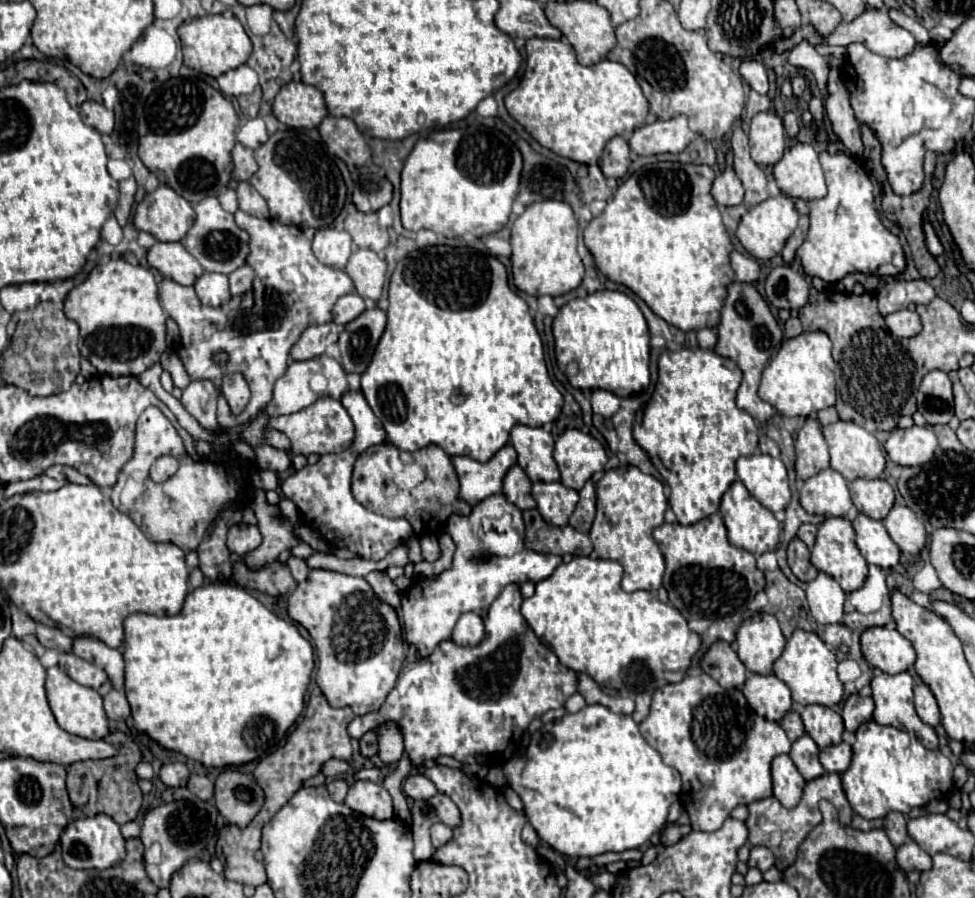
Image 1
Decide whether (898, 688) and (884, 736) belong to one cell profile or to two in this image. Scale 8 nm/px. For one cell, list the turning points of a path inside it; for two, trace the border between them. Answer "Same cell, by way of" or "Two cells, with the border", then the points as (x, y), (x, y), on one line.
Two cells, with the border (873, 720), (878, 725), (907, 731), (926, 749), (941, 749)

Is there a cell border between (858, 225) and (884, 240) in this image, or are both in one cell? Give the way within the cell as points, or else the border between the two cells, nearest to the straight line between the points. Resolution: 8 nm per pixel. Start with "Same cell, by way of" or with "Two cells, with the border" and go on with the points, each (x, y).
Same cell, by way of (871, 235)

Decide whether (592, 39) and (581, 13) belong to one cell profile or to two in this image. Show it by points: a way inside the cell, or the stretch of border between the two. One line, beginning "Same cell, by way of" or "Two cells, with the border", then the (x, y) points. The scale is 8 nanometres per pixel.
Same cell, by way of (586, 26)

